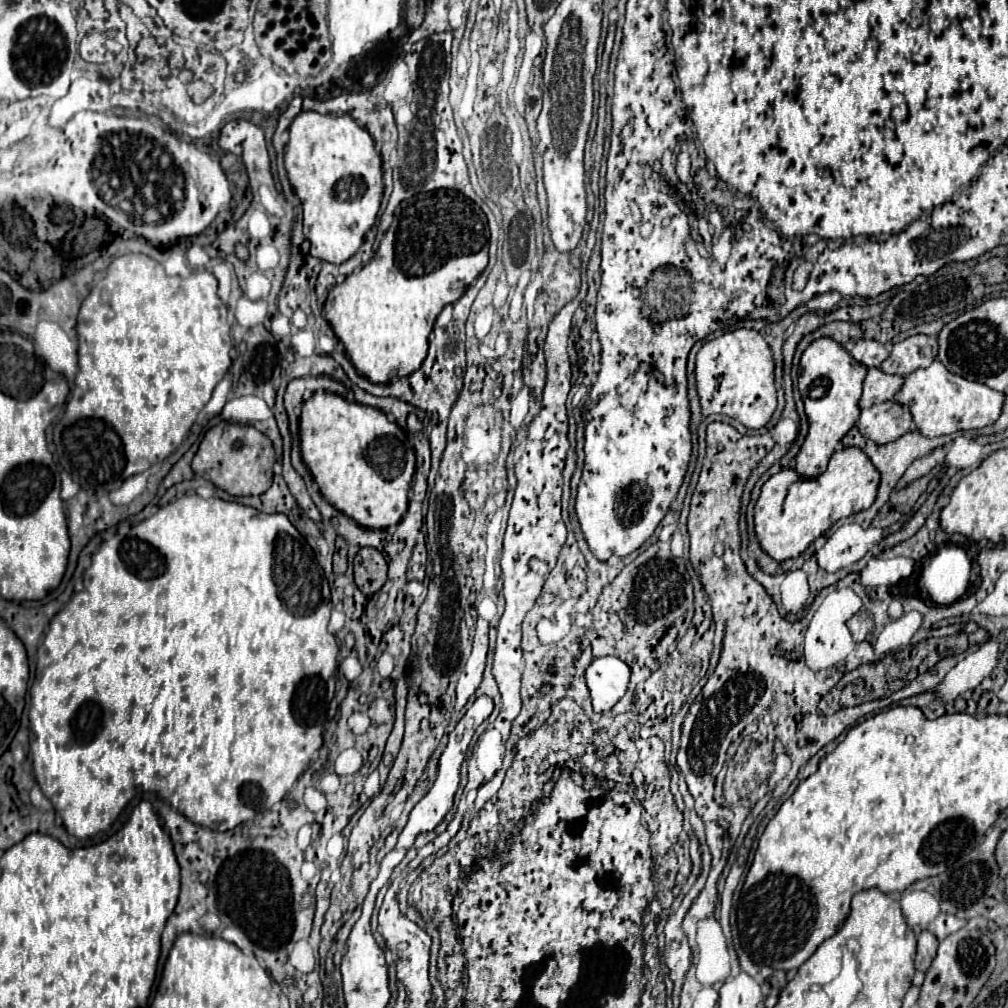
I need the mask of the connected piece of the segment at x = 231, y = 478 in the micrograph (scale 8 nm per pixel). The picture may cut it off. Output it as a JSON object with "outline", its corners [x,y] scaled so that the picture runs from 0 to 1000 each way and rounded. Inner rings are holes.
{"outline":[[[220,418],[204,428],[190,455],[190,465],[228,491],[260,491],[268,483],[272,457],[270,438],[262,430],[250,422]]]}

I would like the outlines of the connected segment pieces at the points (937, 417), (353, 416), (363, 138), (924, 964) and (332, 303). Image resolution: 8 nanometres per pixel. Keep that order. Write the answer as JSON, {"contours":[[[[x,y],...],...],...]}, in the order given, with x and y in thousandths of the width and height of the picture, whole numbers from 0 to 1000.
{"contours":[[[[927,356],[923,364],[909,366],[907,370],[897,374],[893,388],[887,392],[887,398],[903,404],[905,418],[917,434],[933,434],[946,428],[962,428],[984,422],[994,408],[996,390],[950,374],[942,370],[931,356]]],[[[315,388],[300,402],[298,443],[321,495],[355,521],[383,525],[403,509],[405,485],[413,465],[411,441],[377,406],[347,400],[327,388]]],[[[300,110],[288,124],[288,140],[284,144],[284,170],[292,191],[302,207],[302,233],[308,239],[308,253],[325,261],[341,261],[359,243],[361,231],[371,223],[379,197],[379,158],[371,148],[371,138],[347,114],[317,114]]],[[[915,924],[911,928],[911,943],[909,943],[907,959],[913,963],[919,963],[927,951],[929,941],[931,941],[931,932],[923,924]]],[[[431,188],[401,197],[391,209],[391,219],[381,231],[381,237],[371,251],[373,255],[361,263],[359,269],[345,273],[337,283],[329,285],[321,301],[321,314],[359,374],[369,380],[385,380],[391,372],[401,374],[417,366],[425,350],[425,332],[435,311],[440,303],[458,295],[462,285],[484,263],[486,229],[480,219],[480,209],[460,191],[450,188]]]]}

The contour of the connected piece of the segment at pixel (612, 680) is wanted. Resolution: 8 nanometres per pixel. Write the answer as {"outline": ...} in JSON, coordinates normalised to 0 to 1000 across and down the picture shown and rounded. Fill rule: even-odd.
{"outline":[[[591,652],[581,664],[581,680],[591,707],[605,705],[623,684],[625,662],[613,652]]]}

